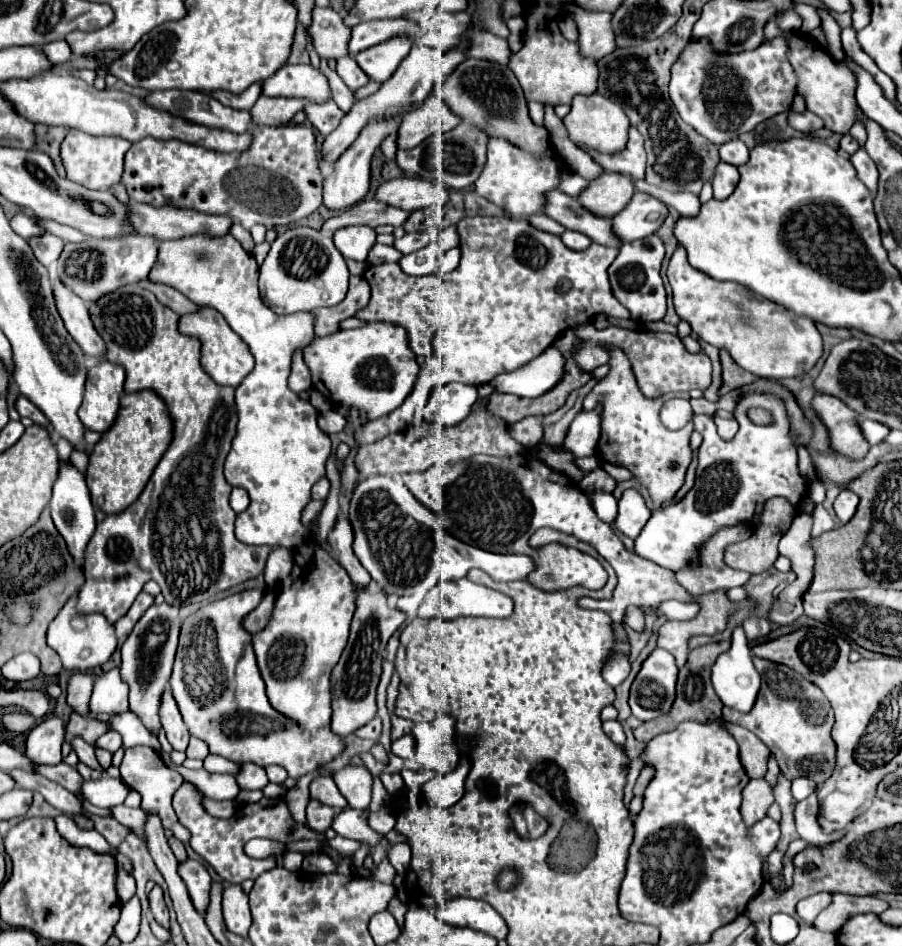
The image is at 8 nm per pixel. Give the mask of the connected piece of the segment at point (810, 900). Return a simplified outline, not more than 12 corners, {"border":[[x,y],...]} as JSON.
{"border":[[820,892],[802,899],[796,906],[799,919],[812,925],[819,912],[833,905],[835,895]]}

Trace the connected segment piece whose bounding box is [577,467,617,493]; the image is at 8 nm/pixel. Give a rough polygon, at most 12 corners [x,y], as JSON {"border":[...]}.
{"border":[[601,467],[587,473],[581,489],[613,491],[617,481],[609,477]]}

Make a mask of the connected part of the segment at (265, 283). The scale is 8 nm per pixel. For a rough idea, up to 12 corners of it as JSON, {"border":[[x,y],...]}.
{"border":[[281,233],[261,265],[279,315],[331,307],[349,271],[331,237]]}

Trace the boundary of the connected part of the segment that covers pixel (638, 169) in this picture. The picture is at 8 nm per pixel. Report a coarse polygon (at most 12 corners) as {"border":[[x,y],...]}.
{"border":[[631,127],[621,153],[599,155],[585,149],[605,171],[645,177],[647,155],[641,133]]}

